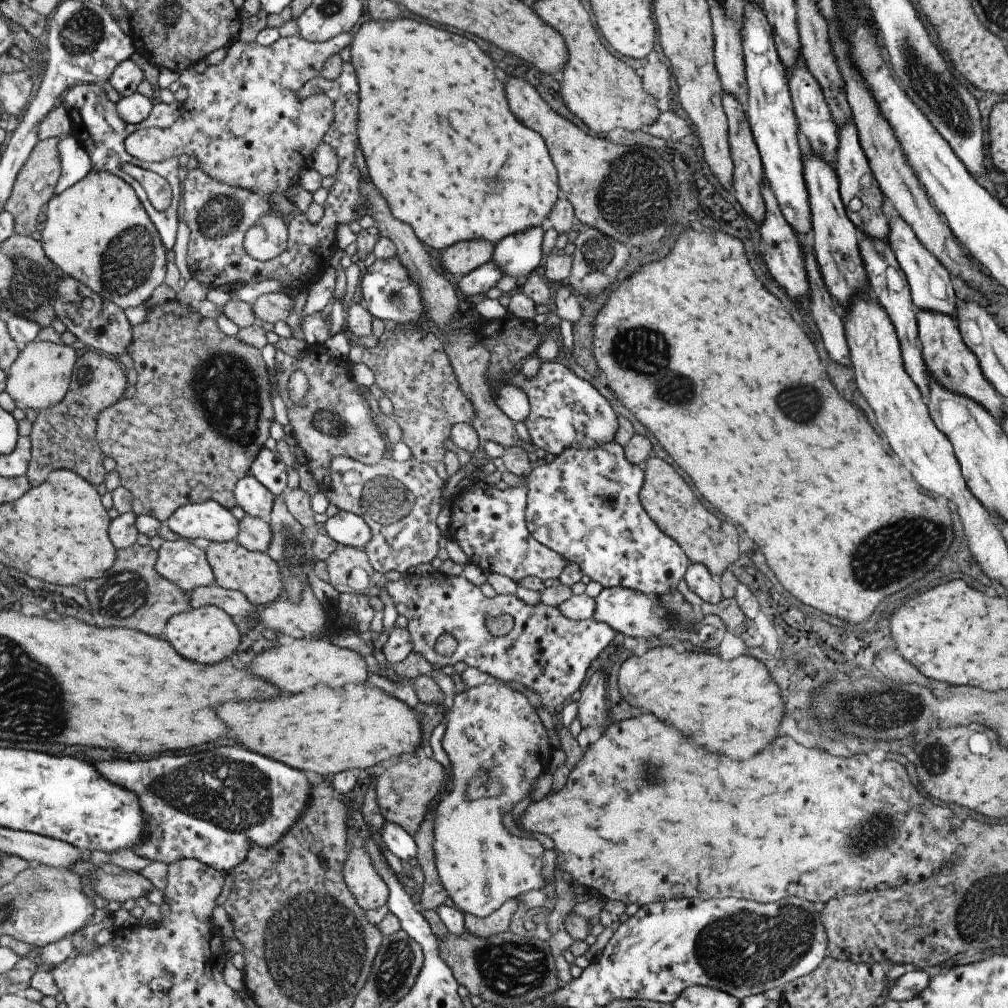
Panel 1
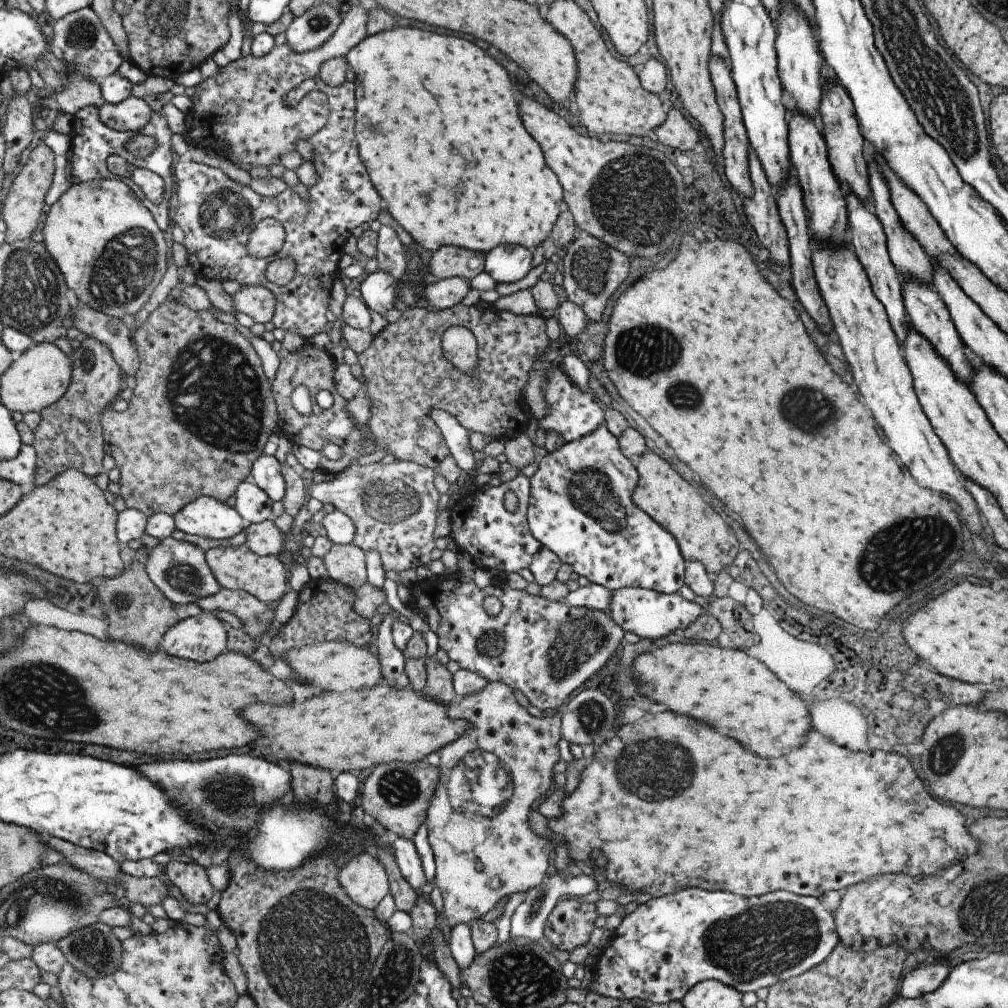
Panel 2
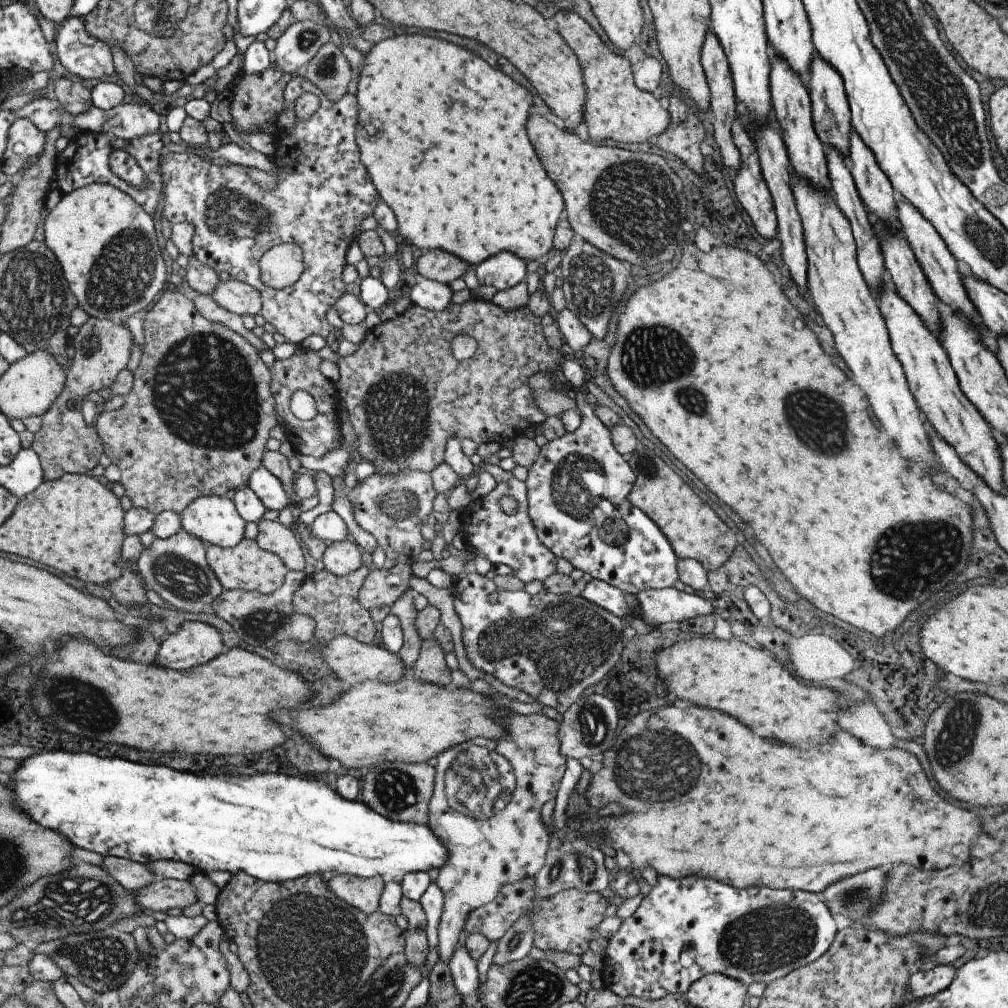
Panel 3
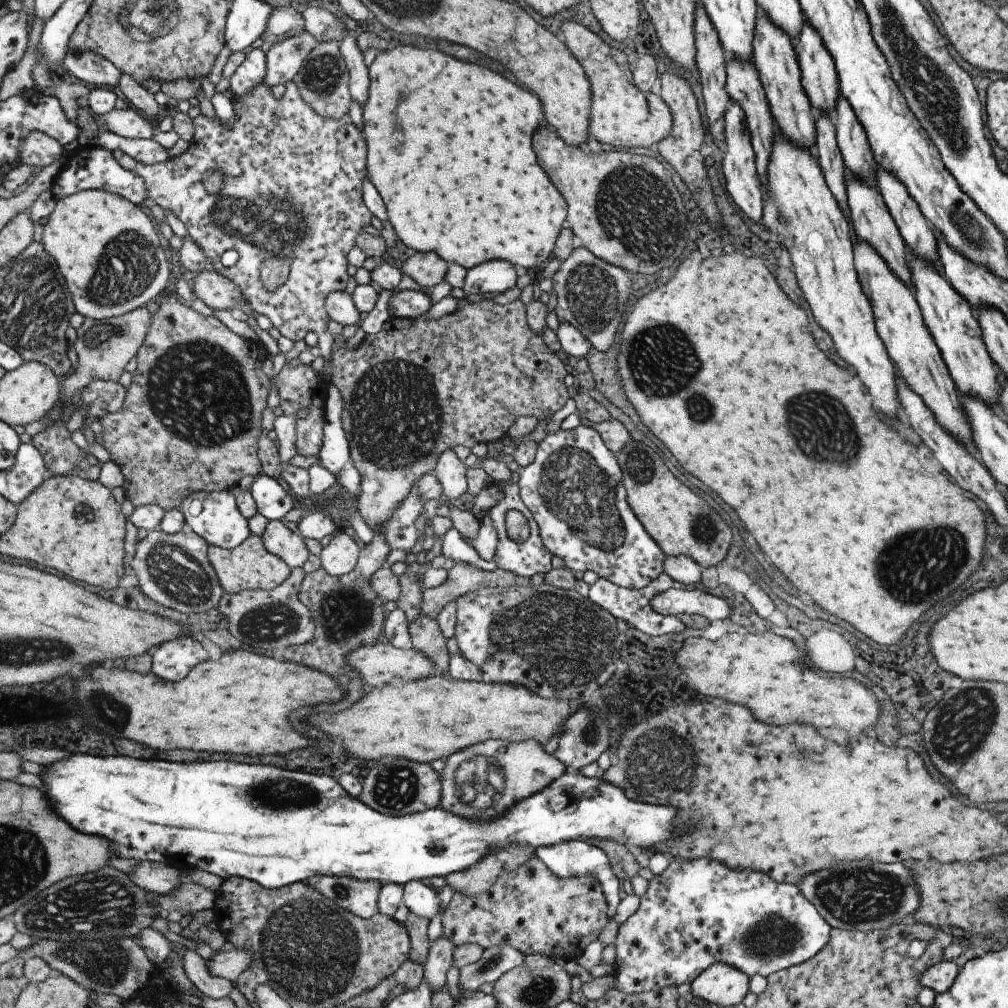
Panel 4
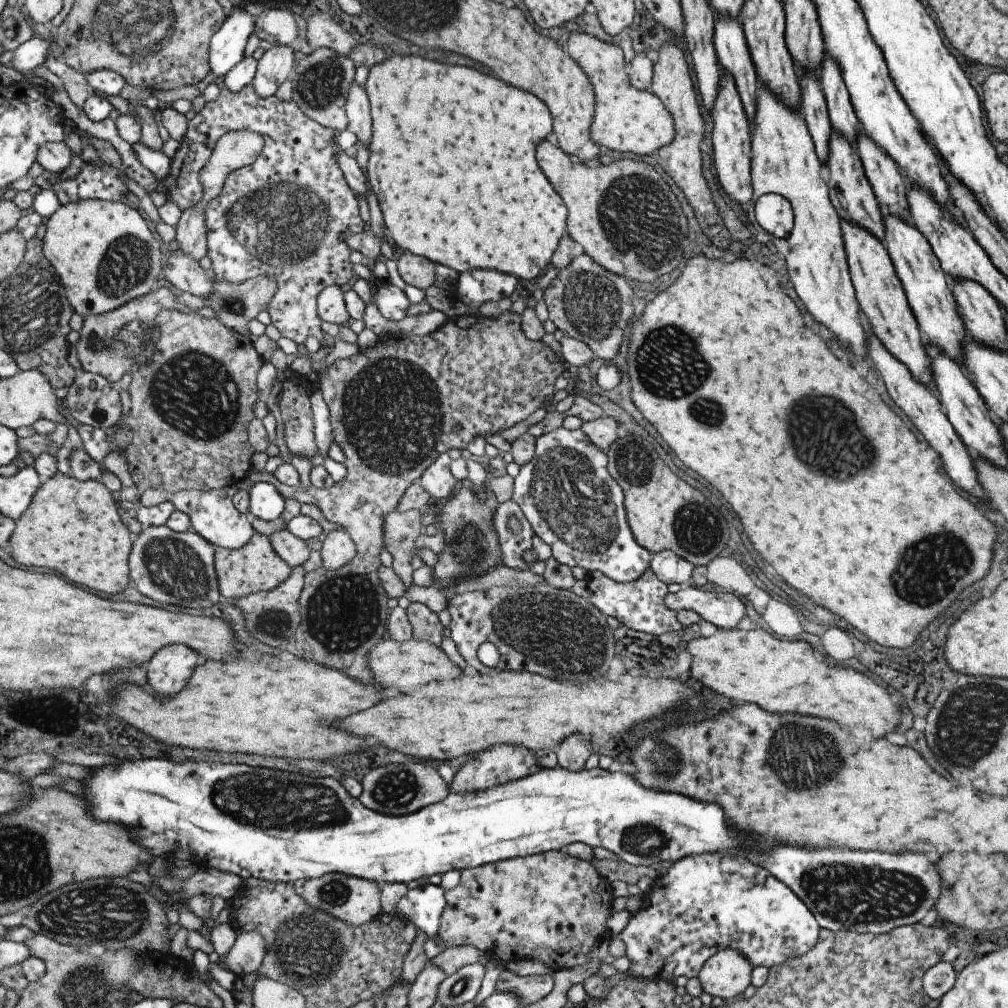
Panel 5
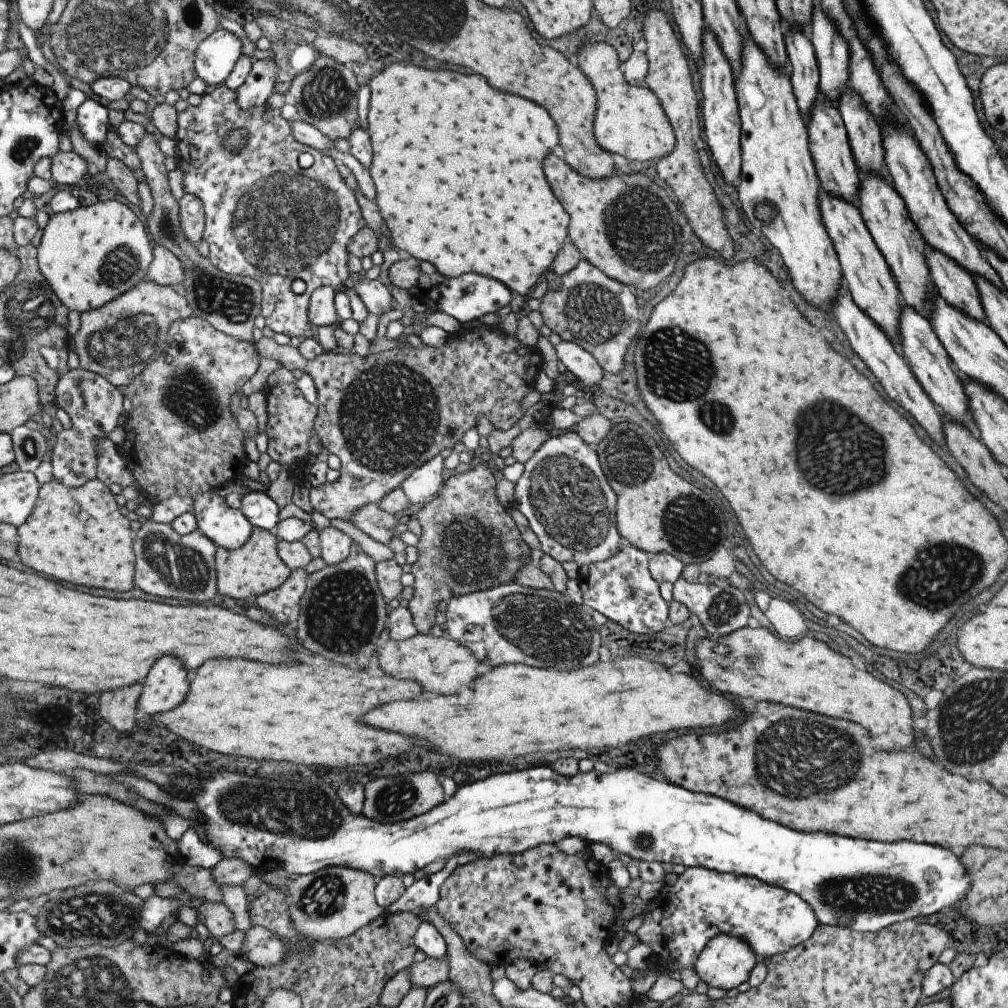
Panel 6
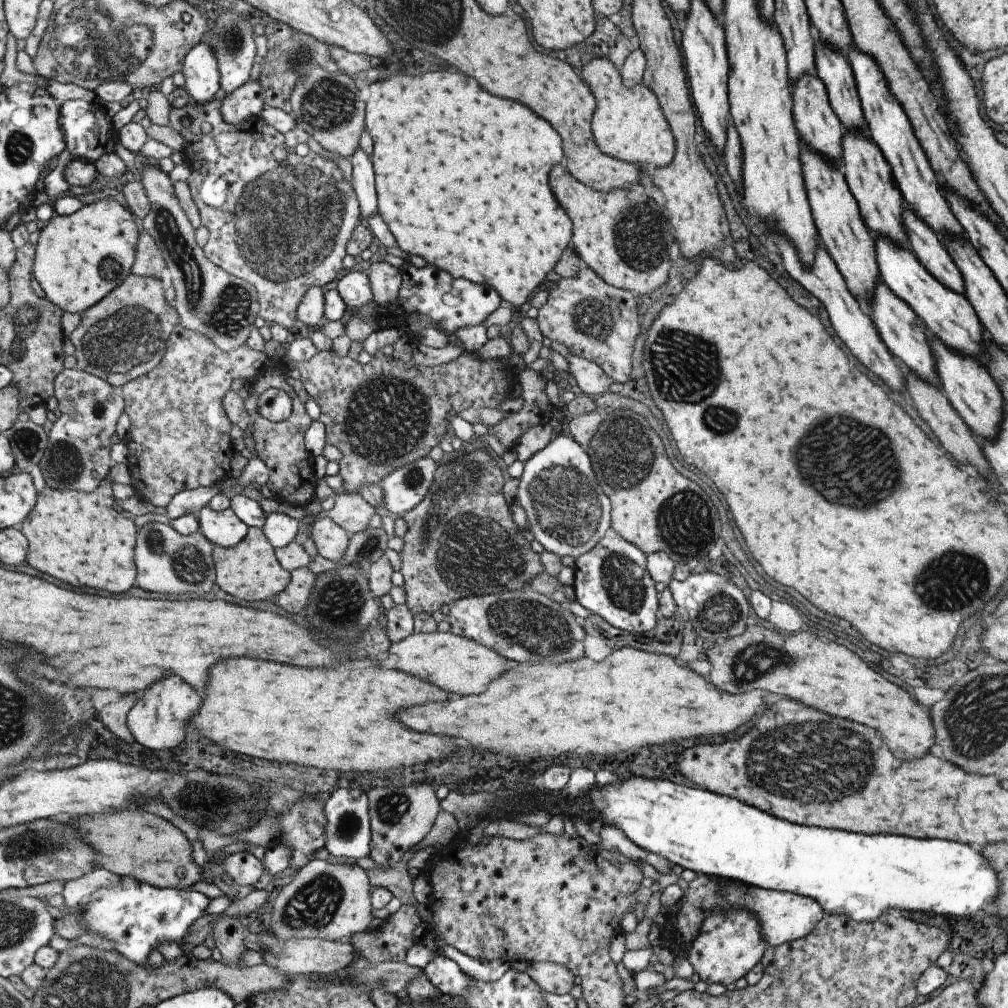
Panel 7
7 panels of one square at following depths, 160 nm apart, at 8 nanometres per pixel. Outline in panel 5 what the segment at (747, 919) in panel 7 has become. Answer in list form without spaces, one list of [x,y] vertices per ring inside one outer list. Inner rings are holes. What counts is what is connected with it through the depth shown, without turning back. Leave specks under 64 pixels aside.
[[[721,949],[705,960],[696,978],[709,996],[735,1000],[749,986],[752,968],[736,950]]]

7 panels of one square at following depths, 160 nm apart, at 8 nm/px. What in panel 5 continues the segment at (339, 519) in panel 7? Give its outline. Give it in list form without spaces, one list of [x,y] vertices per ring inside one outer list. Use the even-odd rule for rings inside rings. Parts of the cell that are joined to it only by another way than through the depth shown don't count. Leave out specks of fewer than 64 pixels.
[[[415,509],[402,513],[393,510],[384,516],[383,528],[384,548],[392,556],[391,567],[407,589],[412,584],[414,570],[409,562],[413,558],[415,538],[423,533],[421,514]]]

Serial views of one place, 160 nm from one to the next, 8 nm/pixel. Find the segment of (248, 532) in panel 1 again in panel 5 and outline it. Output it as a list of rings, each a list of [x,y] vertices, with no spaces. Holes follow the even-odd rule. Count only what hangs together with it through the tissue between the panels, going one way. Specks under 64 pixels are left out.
[[[285,528],[270,534],[268,541],[273,552],[291,569],[302,566],[310,553],[305,543]]]

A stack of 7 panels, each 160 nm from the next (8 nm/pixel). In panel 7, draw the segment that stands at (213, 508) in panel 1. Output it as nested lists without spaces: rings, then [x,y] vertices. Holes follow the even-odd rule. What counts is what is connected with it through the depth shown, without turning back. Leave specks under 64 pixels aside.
[[[206,506],[196,514],[199,532],[212,545],[233,547],[246,536],[247,526],[231,512],[226,510],[213,512]]]

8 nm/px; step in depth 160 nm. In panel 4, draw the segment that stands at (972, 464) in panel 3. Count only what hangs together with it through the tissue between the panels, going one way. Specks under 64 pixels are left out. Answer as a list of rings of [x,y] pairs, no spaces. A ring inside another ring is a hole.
[[[855,240],[851,252],[857,281],[871,308],[875,332],[885,346],[885,352],[895,366],[898,376],[921,397],[923,404],[933,412],[937,424],[941,424],[941,428],[945,428],[949,436],[953,436],[967,452],[976,457],[976,448],[969,432],[971,428],[959,408],[959,392],[955,389],[939,350],[923,324],[912,292],[887,268],[881,256],[867,242]]]

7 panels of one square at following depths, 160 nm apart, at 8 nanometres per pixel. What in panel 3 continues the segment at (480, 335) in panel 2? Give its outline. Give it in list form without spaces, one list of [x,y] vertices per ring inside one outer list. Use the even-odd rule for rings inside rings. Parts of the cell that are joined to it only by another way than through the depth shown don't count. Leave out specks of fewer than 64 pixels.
[[[471,298],[463,304],[450,304],[440,311],[428,311],[420,306],[410,303],[408,307],[393,319],[380,322],[372,329],[368,329],[363,337],[363,342],[352,354],[343,358],[338,358],[336,366],[339,378],[335,383],[336,396],[344,404],[349,420],[355,433],[354,448],[359,453],[362,460],[369,460],[376,468],[375,473],[398,475],[403,471],[413,469],[429,473],[439,463],[443,462],[444,446],[449,437],[457,437],[459,440],[471,439],[477,445],[481,443],[499,443],[508,445],[517,435],[523,434],[525,430],[538,426],[546,416],[535,406],[535,401],[531,396],[527,379],[537,371],[551,371],[552,375],[555,365],[559,364],[560,354],[555,349],[551,349],[544,341],[541,332],[540,317],[535,316],[526,306],[513,310],[505,310],[490,301],[482,298]],[[455,335],[472,335],[476,342],[476,349],[473,355],[463,360],[457,360],[451,352],[450,342]]]

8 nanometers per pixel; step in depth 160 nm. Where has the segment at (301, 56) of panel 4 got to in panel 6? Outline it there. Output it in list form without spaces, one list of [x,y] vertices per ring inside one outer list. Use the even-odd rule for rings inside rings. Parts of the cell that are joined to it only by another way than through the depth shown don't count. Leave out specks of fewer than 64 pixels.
[[[272,58],[253,61],[248,76],[235,90],[235,104],[241,110],[266,105],[267,98],[273,92],[277,75],[277,66]]]

